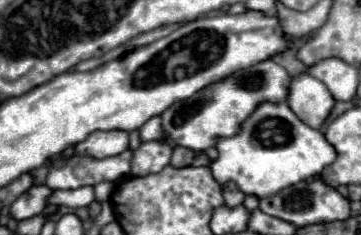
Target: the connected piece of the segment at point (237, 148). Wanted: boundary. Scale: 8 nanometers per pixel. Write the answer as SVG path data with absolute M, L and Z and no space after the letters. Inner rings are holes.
M261 104L245 122L243 130L237 136L221 138L217 142L219 158L209 164L213 178L219 184L233 180L245 194L255 194L257 198L273 196L289 184L319 176L325 166L329 166L337 152L319 132L303 124L287 106L283 104ZM269 120L269 124L267 124Z

